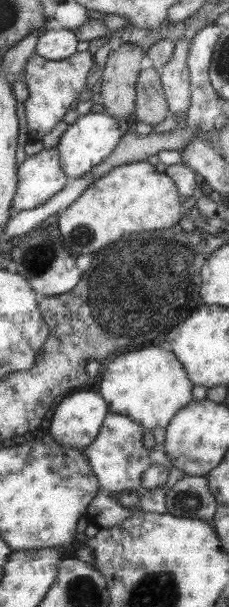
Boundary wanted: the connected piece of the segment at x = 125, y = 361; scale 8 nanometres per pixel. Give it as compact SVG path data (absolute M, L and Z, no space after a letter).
M158 344L136 352L120 354L112 362L108 362L98 384L98 394L105 399L111 413L128 415L130 420L140 423L146 432L150 432L154 428L166 428L174 415L189 404L192 400L192 383L176 355L164 345Z

